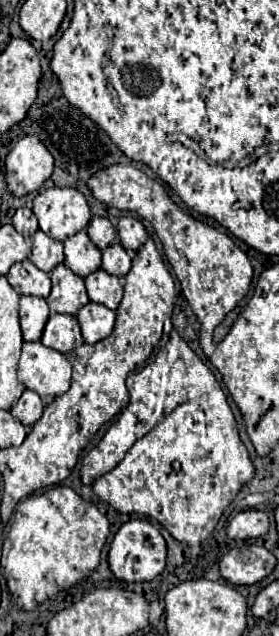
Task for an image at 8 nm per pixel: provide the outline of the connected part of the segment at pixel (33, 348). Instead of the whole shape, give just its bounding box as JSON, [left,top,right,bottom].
[17,342,71,396]

